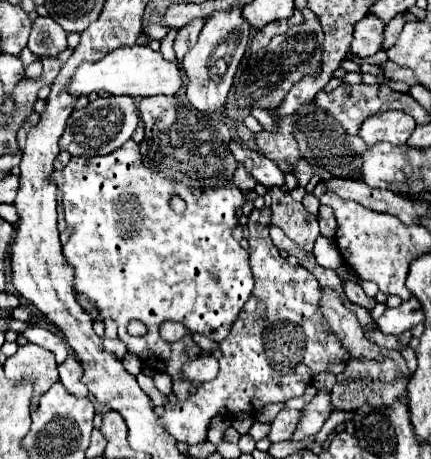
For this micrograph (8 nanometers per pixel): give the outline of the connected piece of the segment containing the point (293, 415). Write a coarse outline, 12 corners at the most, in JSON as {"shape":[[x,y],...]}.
{"shape":[[282,410],[270,424],[268,440],[290,440],[300,410]]}

